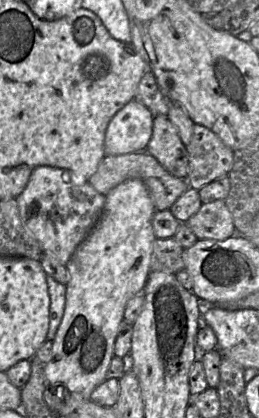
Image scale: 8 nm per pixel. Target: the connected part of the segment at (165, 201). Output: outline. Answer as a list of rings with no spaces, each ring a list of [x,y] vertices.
[[[146,151],[116,156],[106,155],[88,183],[96,191],[106,196],[110,190],[129,179],[140,179],[144,182],[158,211],[169,210],[174,202],[189,188],[185,179],[170,174]]]

